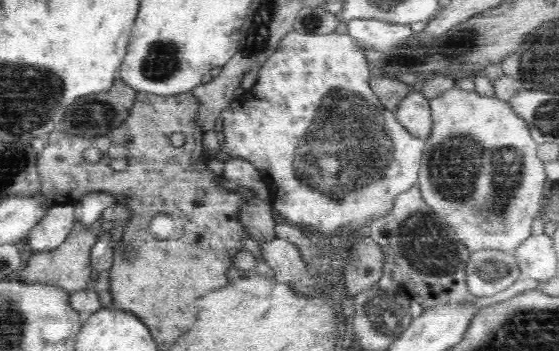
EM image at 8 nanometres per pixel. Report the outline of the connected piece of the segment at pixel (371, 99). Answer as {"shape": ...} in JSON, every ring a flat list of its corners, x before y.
{"shape":[[295,30,288,32,281,38,275,52,265,60,265,64,259,70,256,84,249,90,245,90,241,97,233,100,228,108,223,110,221,116,225,135,222,152,232,157,243,157,259,169,268,186,274,213,279,213,291,224,312,226,320,236,339,235,341,230,349,227,350,224,366,223,368,220,373,221,390,214,397,196,401,192,407,192,407,189,418,182,420,164,426,148,426,142,411,135,402,122,399,122,399,118,395,117,394,112,387,110,374,94,374,90,370,86,369,66,361,46,362,44,349,34,335,32,301,34]]}

